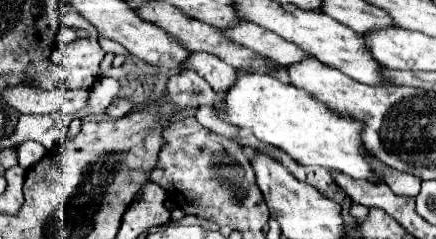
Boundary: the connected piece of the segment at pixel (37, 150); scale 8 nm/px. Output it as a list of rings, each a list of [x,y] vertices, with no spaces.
[[[23,142],[21,146],[17,146],[17,154],[19,154],[19,166],[23,166],[25,170],[29,170],[31,166],[35,166],[41,156],[47,154],[47,150],[39,144],[39,142]]]

